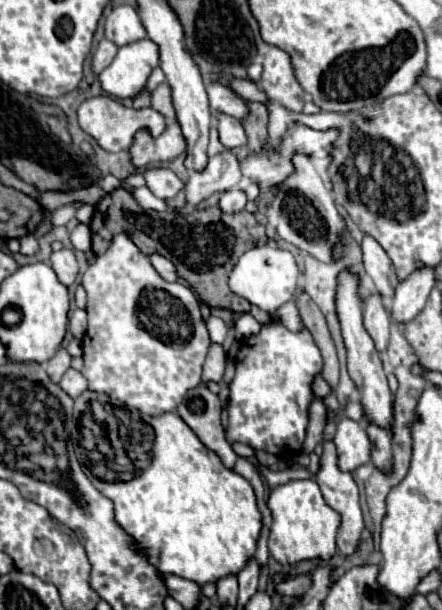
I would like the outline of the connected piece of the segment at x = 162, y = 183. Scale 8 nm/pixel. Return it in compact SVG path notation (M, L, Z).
M151 168L143 176L147 180L147 188L157 198L173 198L183 188L183 182L169 168Z

